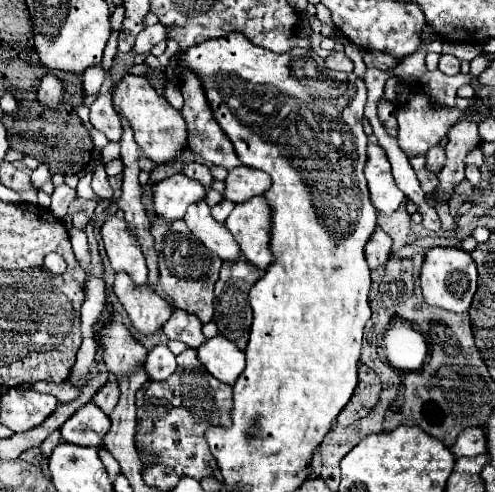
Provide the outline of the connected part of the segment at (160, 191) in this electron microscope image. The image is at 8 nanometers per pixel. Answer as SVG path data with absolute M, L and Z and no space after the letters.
M183 173L171 175L155 185L155 213L165 219L181 219L189 205L201 201L207 189Z

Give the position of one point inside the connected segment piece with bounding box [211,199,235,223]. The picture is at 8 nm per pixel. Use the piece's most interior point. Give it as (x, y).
(221, 210)

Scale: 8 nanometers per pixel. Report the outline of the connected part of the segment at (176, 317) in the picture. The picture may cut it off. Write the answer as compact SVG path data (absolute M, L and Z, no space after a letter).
M175 309L171 319L167 321L163 333L169 339L183 341L189 347L197 349L205 341L205 335L203 335L201 327L203 327L203 323L199 321L199 317L195 313L185 313L185 309Z

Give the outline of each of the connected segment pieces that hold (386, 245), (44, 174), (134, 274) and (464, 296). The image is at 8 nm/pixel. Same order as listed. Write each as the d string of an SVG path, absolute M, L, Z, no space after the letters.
M377 227L373 237L365 245L365 257L367 257L367 263L371 269L377 269L387 263L387 259L391 255L391 245L393 245L391 237L381 227Z
M42 163L32 171L30 175L30 182L35 189L40 190L43 184L50 178L51 174L47 165Z
M111 217L101 227L105 251L115 273L127 273L137 285L147 283L147 265L139 241L123 219Z
M433 247L425 253L421 269L421 291L429 305L441 307L451 313L463 313L471 307L471 299L477 291L477 267L469 253L455 247Z

